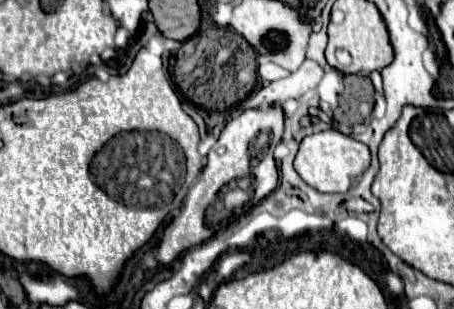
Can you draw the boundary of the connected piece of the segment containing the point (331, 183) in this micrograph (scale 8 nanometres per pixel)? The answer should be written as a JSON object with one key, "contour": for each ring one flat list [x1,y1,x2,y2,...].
{"contour":[[335,129,303,137,295,157,295,171,301,175,301,179,323,193,345,193,351,185,351,177,361,175,365,167,369,167,369,147]]}

